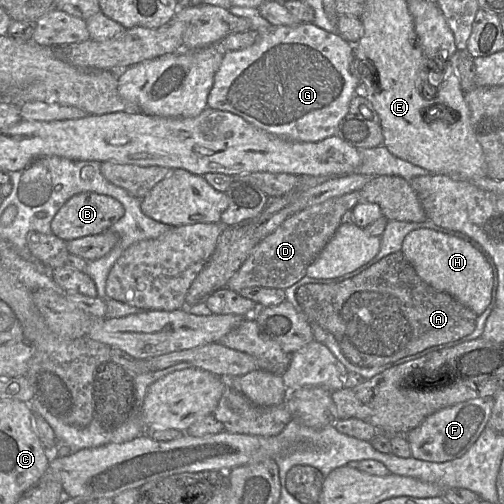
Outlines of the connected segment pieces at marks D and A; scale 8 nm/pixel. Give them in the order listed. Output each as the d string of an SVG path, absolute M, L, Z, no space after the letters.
M353 191L311 206L286 219L274 232L255 247L226 287L239 292L247 287L283 289L291 287L307 275L308 267L325 248L338 227L341 217L361 201L360 192Z
M401 251L387 255L345 281L301 286L297 290L296 299L309 322L317 323L333 334L344 355L361 367L384 365L431 346L458 340L474 331L478 317L450 294L438 291L424 282Z

